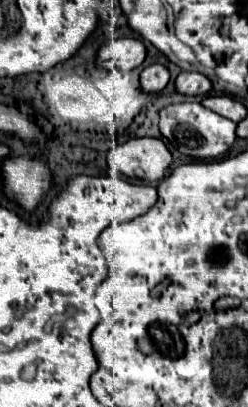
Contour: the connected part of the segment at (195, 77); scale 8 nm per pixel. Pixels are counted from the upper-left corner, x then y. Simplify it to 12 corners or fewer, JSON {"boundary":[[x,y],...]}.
{"boundary":[[181,72],[175,86],[185,96],[211,90],[209,78],[199,72]]}

